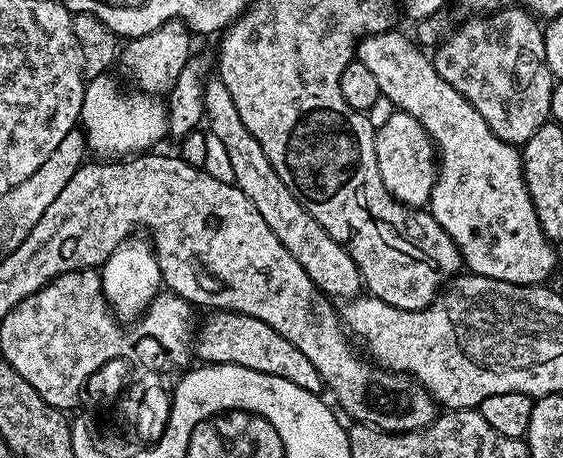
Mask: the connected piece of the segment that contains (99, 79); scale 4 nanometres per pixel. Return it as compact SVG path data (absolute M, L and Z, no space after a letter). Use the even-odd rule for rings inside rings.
M111 73L96 75L84 86L79 117L88 148L99 157L134 157L158 148L155 146L167 135L164 100L150 93L126 95L113 76Z

